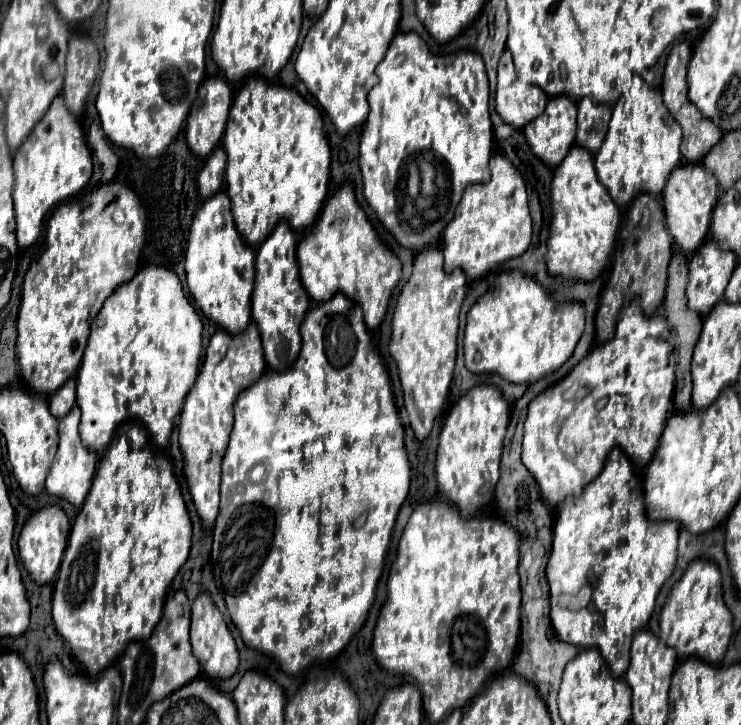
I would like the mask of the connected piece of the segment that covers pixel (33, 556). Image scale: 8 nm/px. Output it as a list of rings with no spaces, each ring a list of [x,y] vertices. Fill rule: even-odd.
[[[45,506],[41,510],[37,510],[35,514],[29,516],[29,520],[25,522],[21,534],[19,534],[19,558],[23,562],[23,566],[27,568],[29,576],[37,582],[37,584],[47,584],[55,578],[57,568],[61,564],[65,546],[67,546],[67,536],[69,536],[69,518],[63,512],[61,506]]]

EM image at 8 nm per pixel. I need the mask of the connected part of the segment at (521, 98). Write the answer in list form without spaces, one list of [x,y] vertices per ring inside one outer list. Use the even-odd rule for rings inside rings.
[[[505,50],[499,60],[495,104],[499,116],[513,128],[523,128],[535,116],[541,116],[547,104],[547,94],[541,88],[519,82],[509,50]]]

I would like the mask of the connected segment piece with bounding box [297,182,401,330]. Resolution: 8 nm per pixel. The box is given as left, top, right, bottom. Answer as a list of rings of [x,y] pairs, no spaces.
[[[343,182],[333,196],[327,198],[315,224],[303,234],[297,246],[297,262],[301,282],[315,302],[329,300],[335,292],[343,292],[355,300],[365,314],[365,324],[373,330],[381,324],[393,288],[401,278],[399,258],[383,244],[365,212],[355,200],[351,182]]]

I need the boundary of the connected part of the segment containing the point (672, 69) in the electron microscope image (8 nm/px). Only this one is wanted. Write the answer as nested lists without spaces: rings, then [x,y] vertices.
[[[679,42],[671,48],[669,56],[667,56],[667,62],[665,62],[665,72],[663,72],[663,102],[669,110],[669,114],[679,122],[679,126],[683,128],[683,142],[681,142],[681,154],[687,162],[699,162],[717,142],[719,138],[723,136],[723,132],[719,130],[719,126],[703,116],[695,104],[689,102],[687,98],[687,64],[689,64],[689,58],[691,58],[691,46],[687,42]]]

